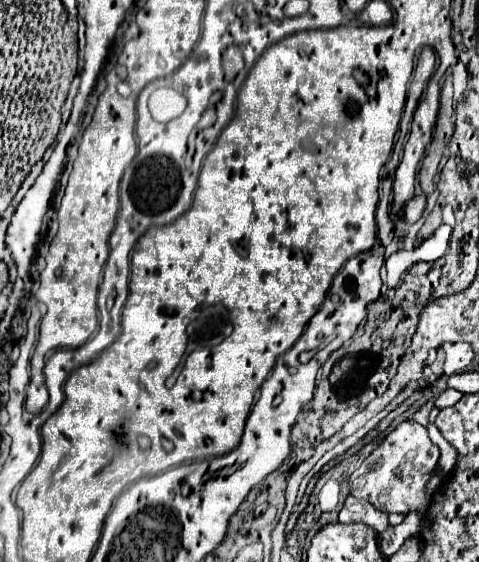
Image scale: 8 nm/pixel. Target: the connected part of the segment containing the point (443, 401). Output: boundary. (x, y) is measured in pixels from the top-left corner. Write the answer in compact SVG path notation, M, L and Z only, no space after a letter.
M445 389L445 391L439 395L439 399L435 401L435 405L437 405L439 409L445 409L445 407L449 407L449 405L455 405L461 397L463 397L463 393L459 393L459 391L455 391L455 389Z

